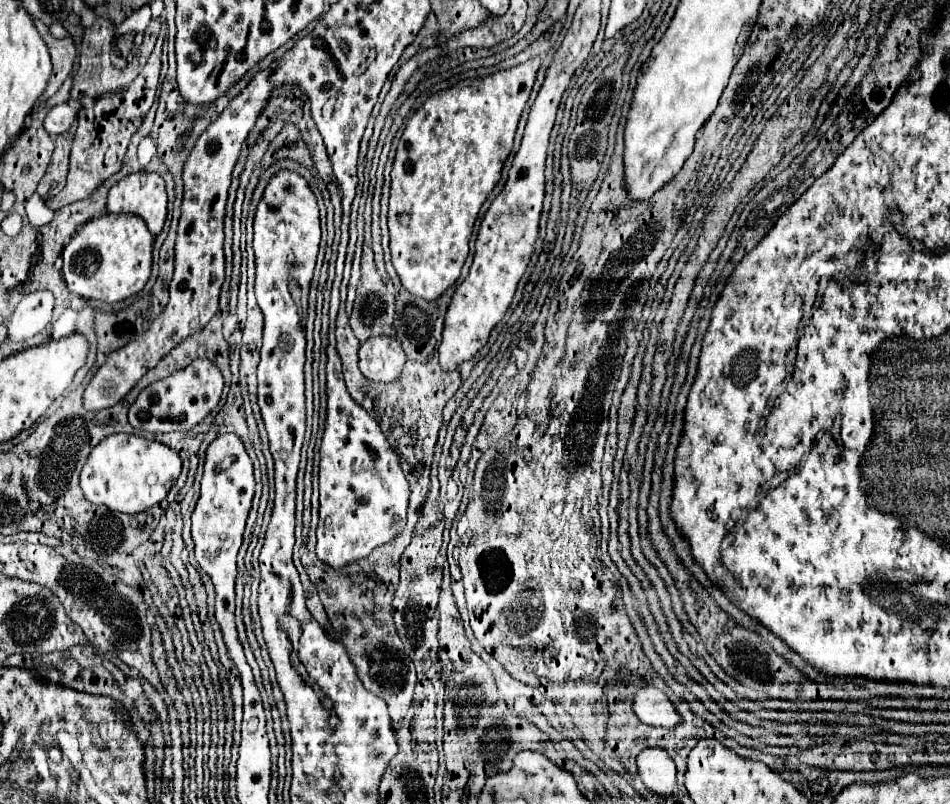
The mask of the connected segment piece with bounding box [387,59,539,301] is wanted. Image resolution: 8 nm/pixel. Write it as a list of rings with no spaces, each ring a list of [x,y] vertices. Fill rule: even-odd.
[[[529,59],[517,67],[497,71],[493,75],[457,83],[455,87],[431,95],[407,123],[391,171],[389,199],[389,237],[393,267],[403,287],[421,299],[439,299],[459,277],[469,255],[469,239],[477,221],[479,209],[501,179],[503,165],[511,155],[515,131],[521,113],[529,101],[539,59]]]

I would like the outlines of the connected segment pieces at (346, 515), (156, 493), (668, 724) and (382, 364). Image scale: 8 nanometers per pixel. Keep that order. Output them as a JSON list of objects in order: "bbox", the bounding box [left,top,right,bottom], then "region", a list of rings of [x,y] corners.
[{"bbox":[317,307,409,571],"region":[[[331,307],[333,331],[327,347],[327,425],[321,443],[321,509],[317,527],[317,557],[335,571],[353,561],[365,559],[379,545],[389,543],[405,527],[409,485],[401,471],[399,455],[383,437],[379,425],[347,393],[341,375],[341,357],[335,349],[335,317],[339,307]]]},{"bbox":[81,433,181,513],"region":[[[117,433],[117,435],[105,437],[89,453],[89,459],[81,471],[81,489],[83,489],[85,499],[93,505],[105,505],[105,507],[109,507],[113,511],[121,511],[121,513],[141,513],[141,511],[157,505],[159,501],[163,501],[167,497],[169,489],[177,483],[179,475],[181,475],[181,457],[177,451],[173,451],[171,447],[167,447],[159,441],[149,441],[145,437],[127,435],[127,433]]]},{"bbox":[635,689,681,731],"region":[[[643,689],[635,697],[635,713],[637,717],[651,727],[663,727],[673,731],[681,725],[681,715],[675,711],[675,703],[665,697],[663,691]]]},{"bbox":[359,337,407,383],"region":[[[373,337],[359,347],[359,369],[369,381],[391,383],[401,377],[407,355],[391,337]]]}]

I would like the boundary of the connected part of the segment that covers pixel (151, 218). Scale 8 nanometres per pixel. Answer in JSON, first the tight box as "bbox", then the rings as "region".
{"bbox":[107,171,167,235],"region":[[[137,171],[117,181],[107,193],[109,213],[133,213],[145,219],[149,231],[159,235],[167,219],[167,191],[157,173]]]}

